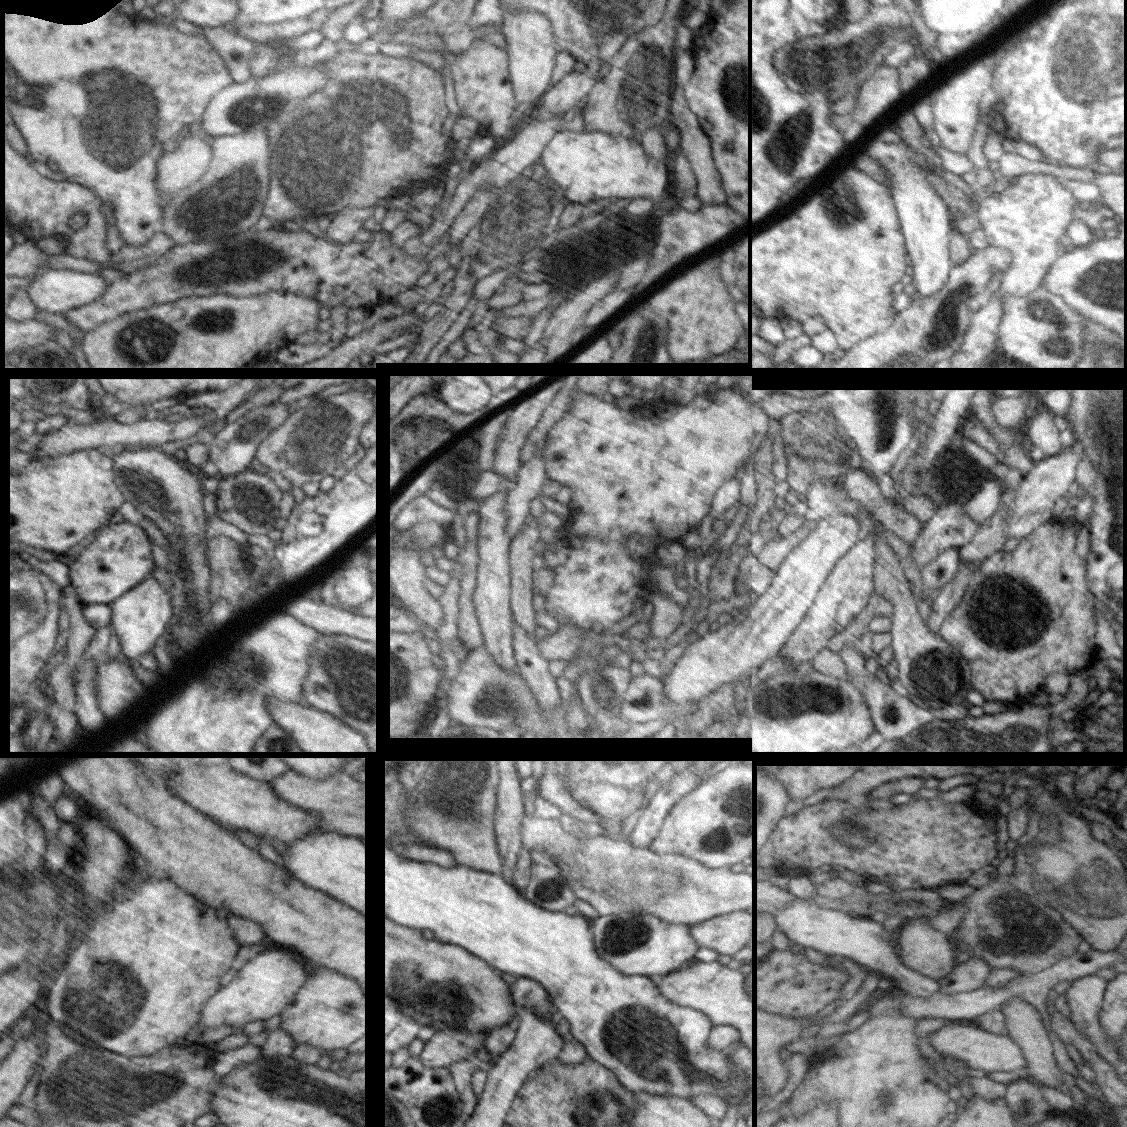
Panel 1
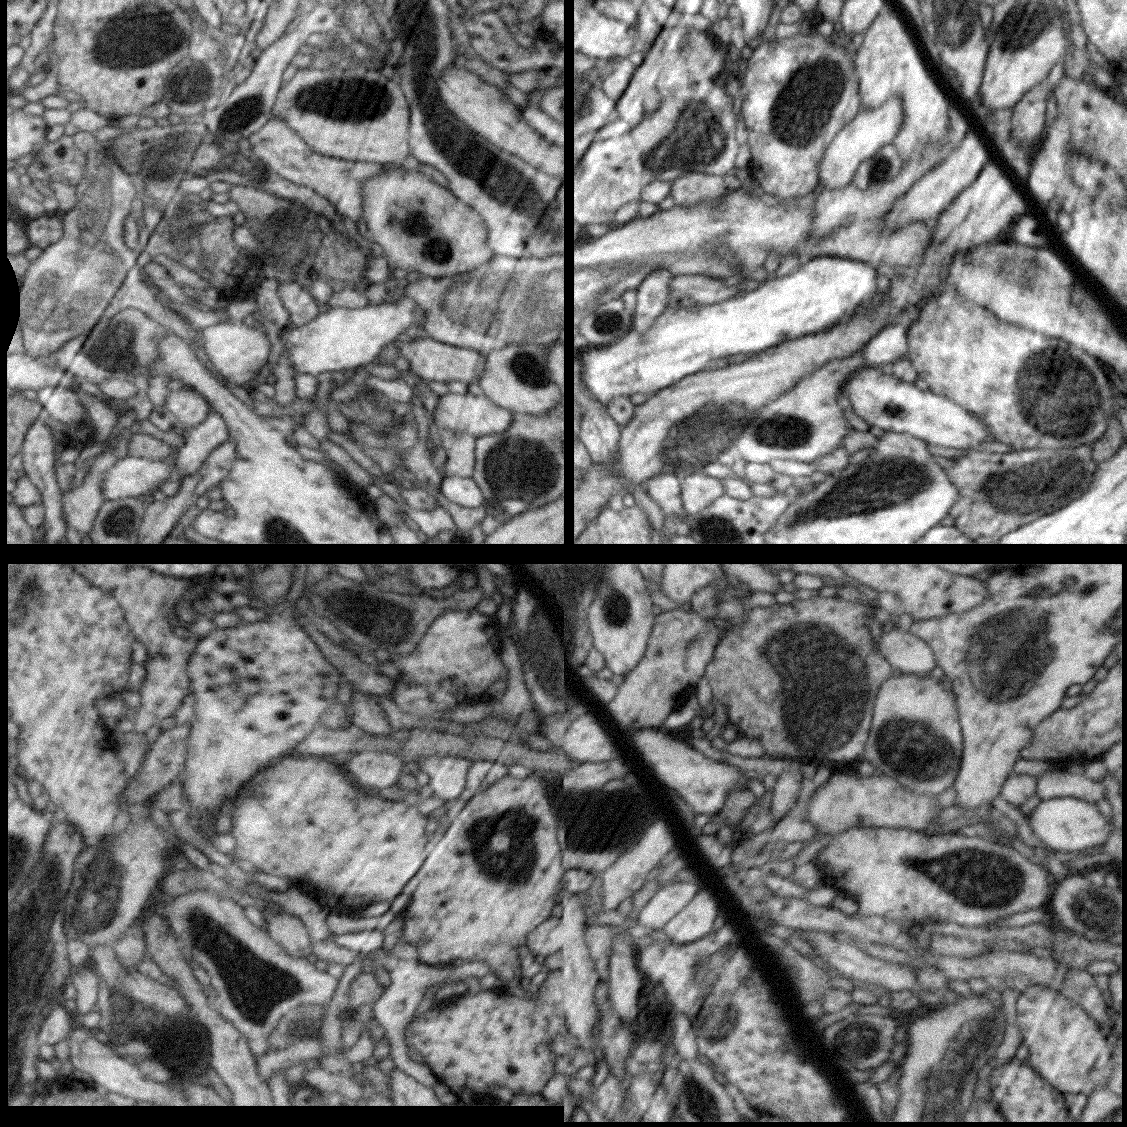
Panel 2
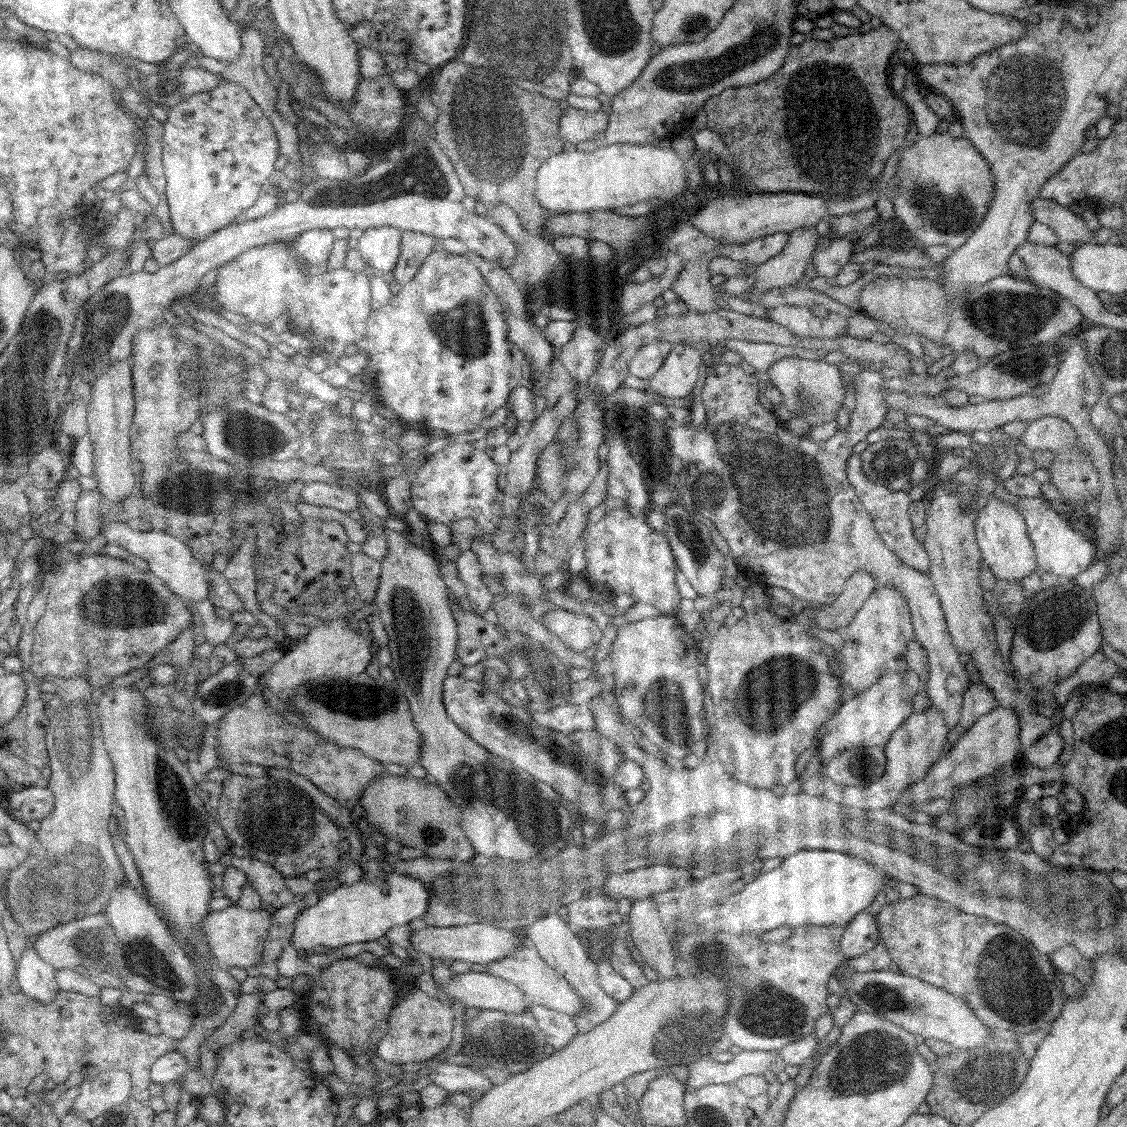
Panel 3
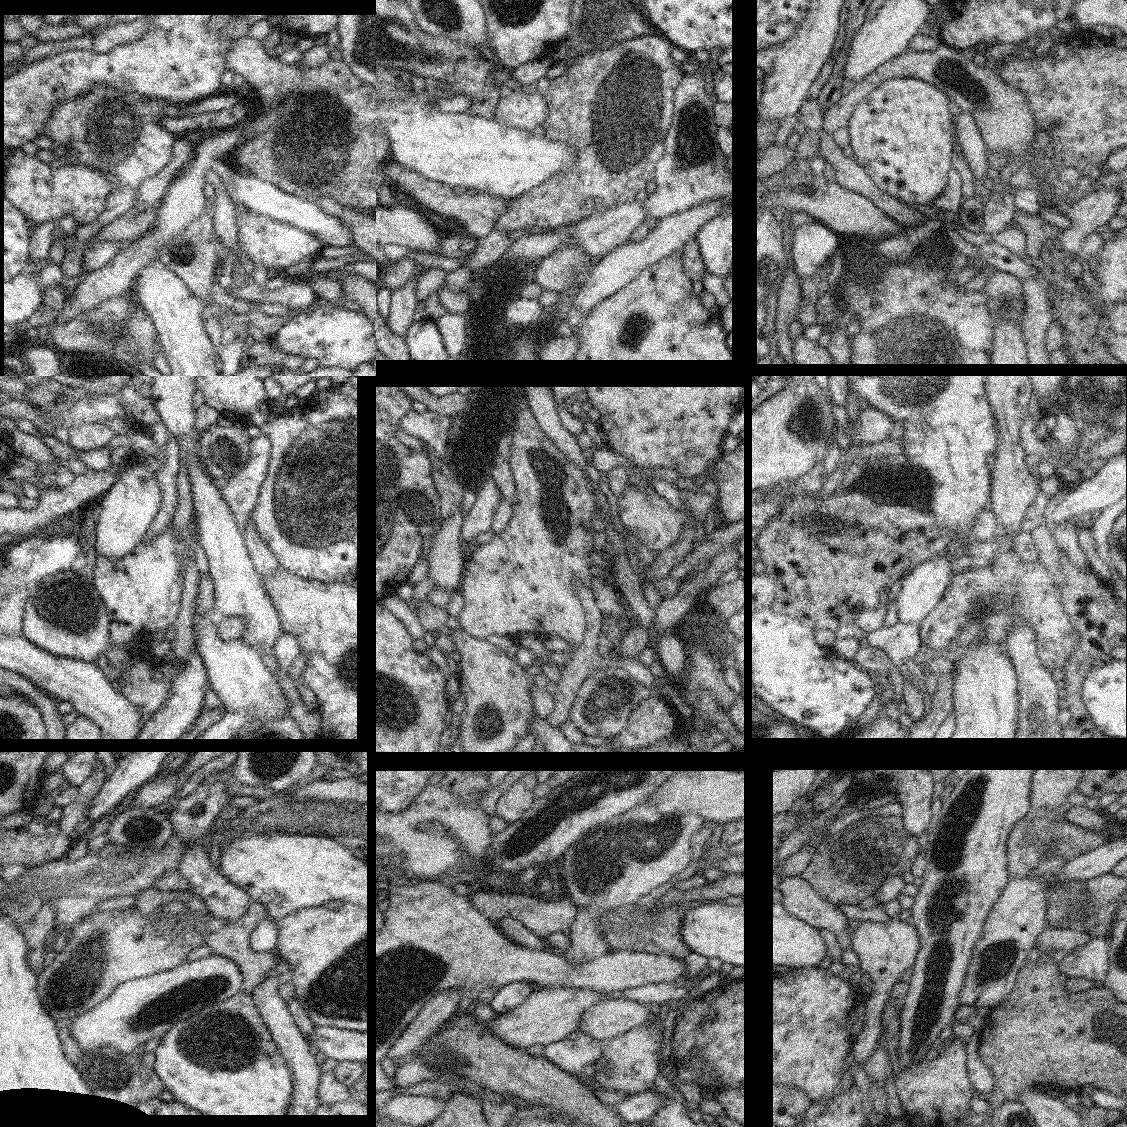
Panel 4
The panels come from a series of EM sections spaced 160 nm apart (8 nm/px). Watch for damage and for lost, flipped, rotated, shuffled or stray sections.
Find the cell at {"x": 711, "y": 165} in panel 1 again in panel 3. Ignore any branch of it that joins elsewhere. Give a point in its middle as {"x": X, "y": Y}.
{"x": 415, "y": 246}

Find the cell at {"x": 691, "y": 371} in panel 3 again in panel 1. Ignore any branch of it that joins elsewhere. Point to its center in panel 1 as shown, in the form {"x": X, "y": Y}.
{"x": 462, "y": 389}

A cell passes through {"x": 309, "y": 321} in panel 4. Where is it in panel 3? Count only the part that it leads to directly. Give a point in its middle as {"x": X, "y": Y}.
{"x": 799, "y": 319}

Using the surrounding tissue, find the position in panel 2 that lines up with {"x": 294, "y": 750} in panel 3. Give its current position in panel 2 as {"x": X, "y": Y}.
{"x": 308, "y": 163}

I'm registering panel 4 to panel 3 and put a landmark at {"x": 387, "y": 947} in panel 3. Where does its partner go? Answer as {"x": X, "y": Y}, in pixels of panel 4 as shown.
{"x": 736, "y": 976}

